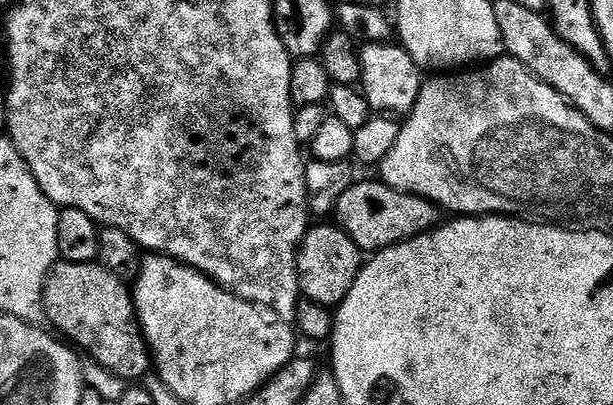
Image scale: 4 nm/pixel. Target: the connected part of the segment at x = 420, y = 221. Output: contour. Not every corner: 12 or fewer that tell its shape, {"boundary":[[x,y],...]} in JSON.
{"boundary":[[356,181],[334,221],[364,252],[440,225],[428,198]]}

